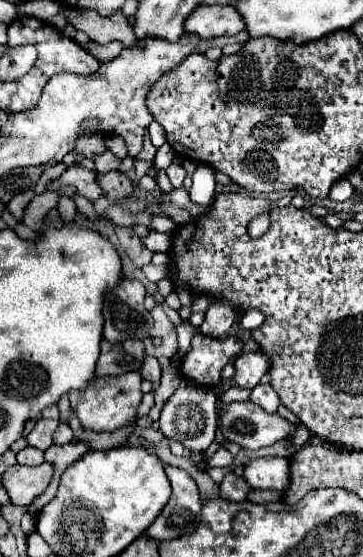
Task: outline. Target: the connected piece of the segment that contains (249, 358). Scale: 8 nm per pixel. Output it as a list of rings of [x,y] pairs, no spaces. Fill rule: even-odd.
[[[249,352],[249,354],[241,354],[235,360],[235,374],[231,380],[223,380],[219,382],[219,386],[215,388],[217,394],[221,396],[223,392],[227,392],[229,388],[255,388],[261,380],[261,376],[267,372],[269,368],[269,360],[265,360],[263,352]]]

